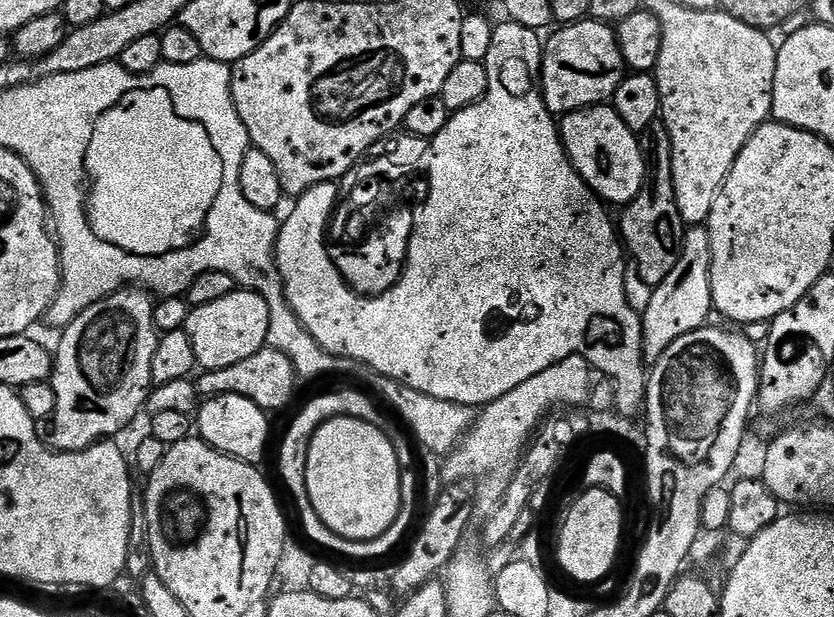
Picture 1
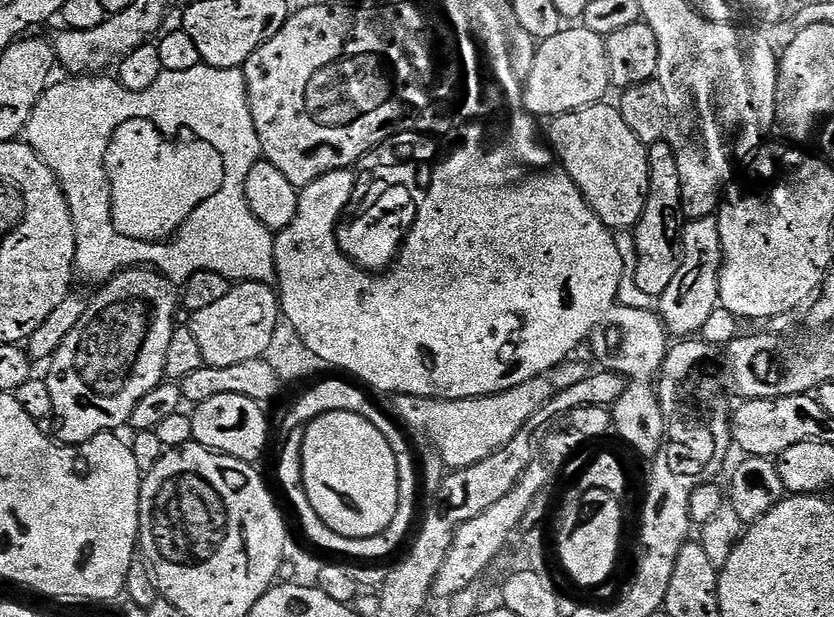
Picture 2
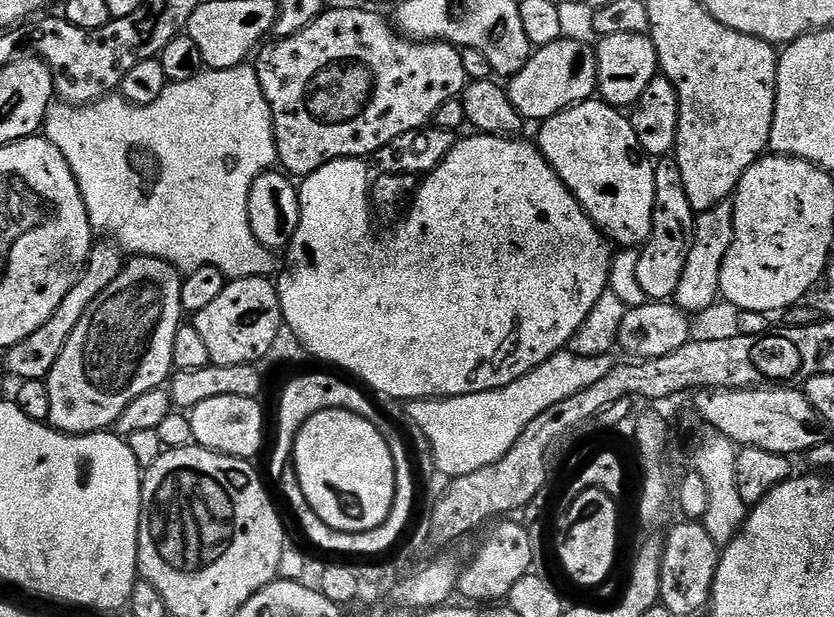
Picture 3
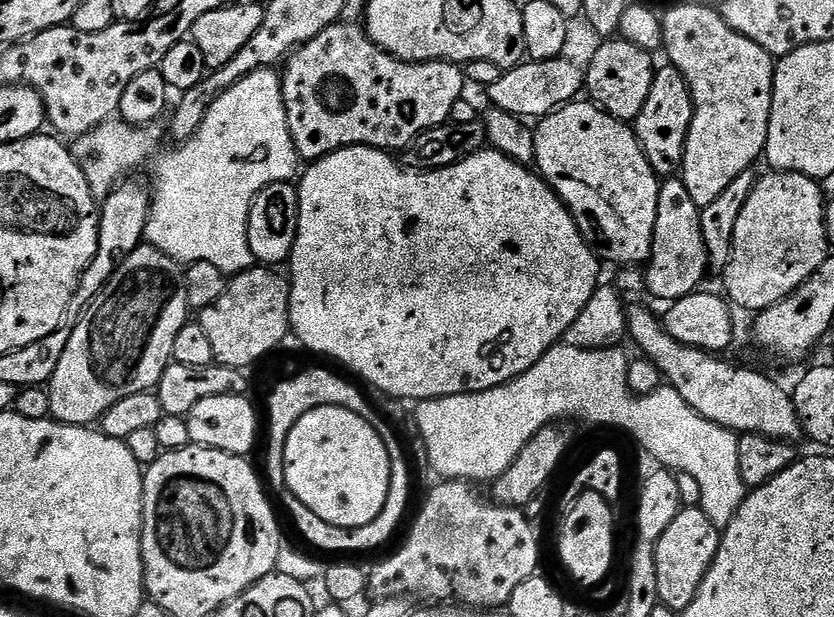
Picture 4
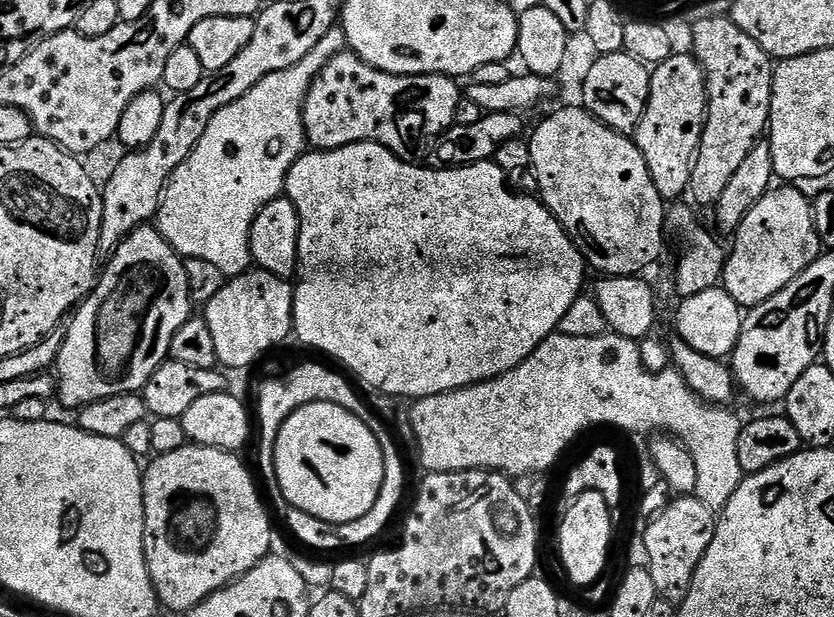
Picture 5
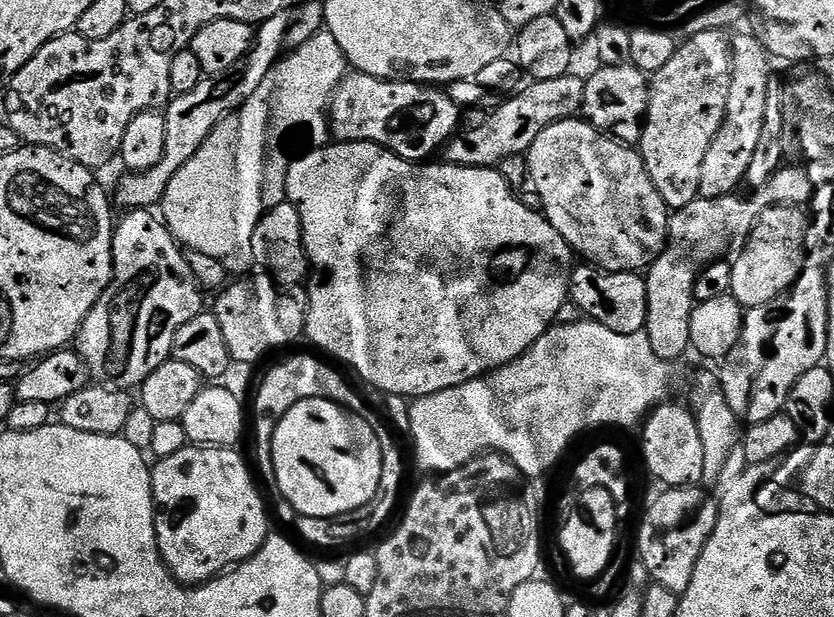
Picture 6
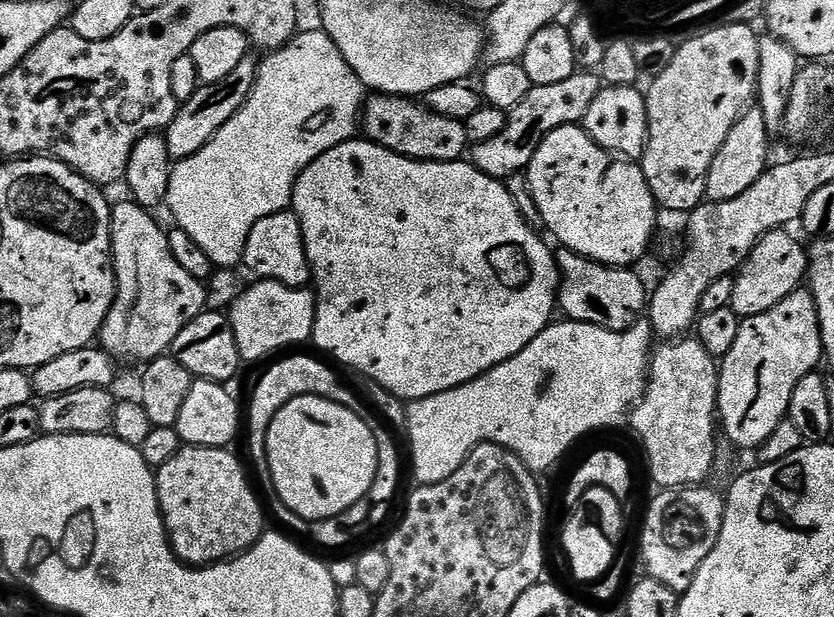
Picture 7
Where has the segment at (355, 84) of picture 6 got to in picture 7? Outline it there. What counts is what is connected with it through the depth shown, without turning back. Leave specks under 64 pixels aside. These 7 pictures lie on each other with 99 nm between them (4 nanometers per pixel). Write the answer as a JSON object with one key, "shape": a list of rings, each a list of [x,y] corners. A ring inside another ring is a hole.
{"shape":[[[376,94],[365,103],[362,109],[362,132],[373,144],[381,144],[399,156],[410,156],[413,160],[458,160],[465,155],[470,141],[463,123],[459,120],[451,120],[432,112],[423,103],[409,98],[404,94]]]}

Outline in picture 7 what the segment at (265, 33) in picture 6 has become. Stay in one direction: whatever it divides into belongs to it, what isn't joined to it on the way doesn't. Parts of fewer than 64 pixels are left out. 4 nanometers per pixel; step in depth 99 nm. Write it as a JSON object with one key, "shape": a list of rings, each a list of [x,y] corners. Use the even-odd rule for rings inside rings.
{"shape":[[[250,54],[246,58],[242,58],[242,62],[238,62],[238,67],[231,74],[226,74],[226,78],[222,78],[222,82],[201,84],[200,89],[190,99],[183,101],[177,107],[176,116],[166,130],[168,155],[173,161],[185,160],[198,150],[202,150],[202,146],[206,146],[206,142],[210,142],[214,138],[216,131],[230,118],[234,118],[234,114],[246,102],[246,98],[254,86],[257,67],[257,57]]]}

